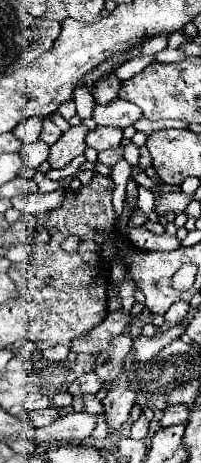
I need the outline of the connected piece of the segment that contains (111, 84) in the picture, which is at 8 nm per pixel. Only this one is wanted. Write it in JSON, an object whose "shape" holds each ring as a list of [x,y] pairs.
{"shape":[[[115,75],[103,79],[103,83],[99,83],[99,87],[95,87],[95,91],[93,91],[95,103],[99,103],[99,105],[111,103],[113,99],[117,99],[119,87],[121,87],[121,81],[119,81]]]}

